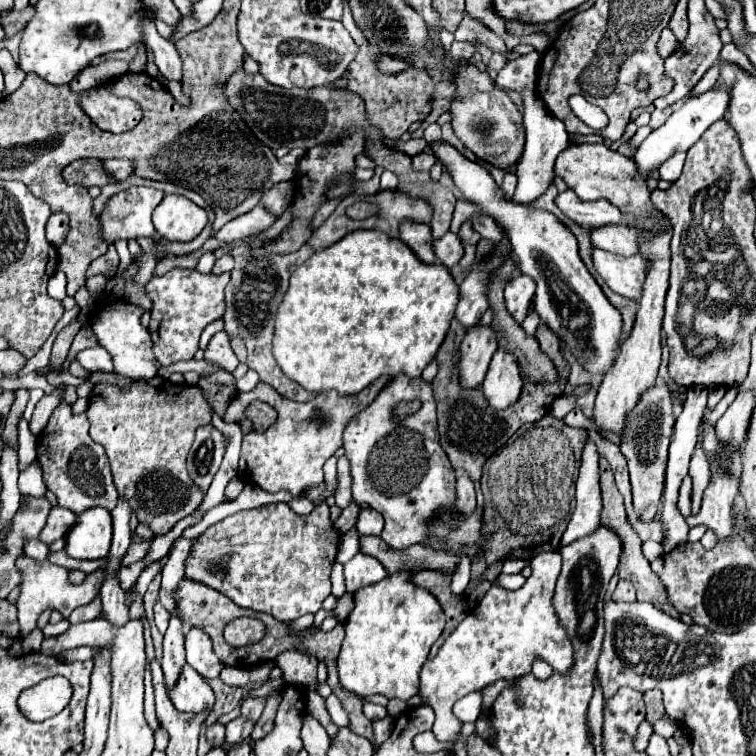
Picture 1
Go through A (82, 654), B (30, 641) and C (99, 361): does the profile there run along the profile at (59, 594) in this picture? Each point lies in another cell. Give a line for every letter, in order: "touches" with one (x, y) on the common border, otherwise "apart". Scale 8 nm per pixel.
A: apart
B: touches (29, 632)
C: apart

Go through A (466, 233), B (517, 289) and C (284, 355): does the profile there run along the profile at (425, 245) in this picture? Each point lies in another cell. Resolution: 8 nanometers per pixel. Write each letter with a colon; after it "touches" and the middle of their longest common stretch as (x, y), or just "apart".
A: apart
B: apart
C: touches (415, 254)

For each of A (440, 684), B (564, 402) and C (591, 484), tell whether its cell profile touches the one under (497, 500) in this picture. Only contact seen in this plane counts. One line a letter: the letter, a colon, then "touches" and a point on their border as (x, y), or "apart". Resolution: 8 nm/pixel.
A: touches (542, 552)
B: touches (555, 417)
C: touches (574, 493)

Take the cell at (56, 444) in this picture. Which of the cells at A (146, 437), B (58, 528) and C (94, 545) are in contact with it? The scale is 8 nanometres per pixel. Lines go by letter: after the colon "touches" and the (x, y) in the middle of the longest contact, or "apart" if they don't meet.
A: touches (104, 450)
B: touches (67, 508)
C: touches (95, 506)

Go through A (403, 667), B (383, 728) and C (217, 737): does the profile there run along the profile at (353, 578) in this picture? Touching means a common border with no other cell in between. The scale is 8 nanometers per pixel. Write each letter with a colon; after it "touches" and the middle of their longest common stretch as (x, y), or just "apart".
A: touches (371, 584)
B: apart
C: apart

